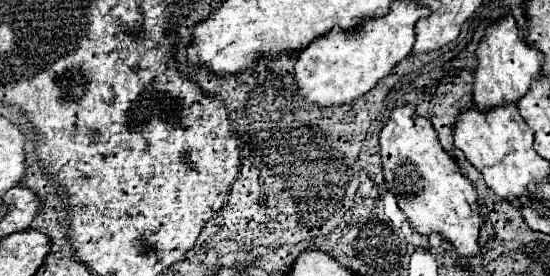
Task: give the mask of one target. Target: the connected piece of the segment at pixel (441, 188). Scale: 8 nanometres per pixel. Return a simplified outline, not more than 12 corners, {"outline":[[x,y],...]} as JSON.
{"outline":[[407,104],[381,130],[389,192],[423,236],[475,256],[475,186]]}

